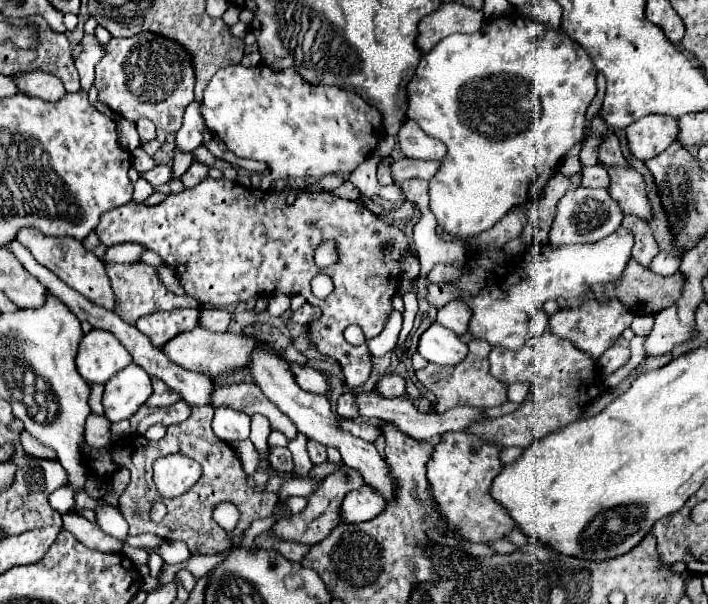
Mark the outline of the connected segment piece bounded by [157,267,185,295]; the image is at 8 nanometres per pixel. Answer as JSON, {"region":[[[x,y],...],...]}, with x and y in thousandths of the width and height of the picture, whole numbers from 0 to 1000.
{"region":[[[222,442],[222,452],[225,452],[225,462],[227,462],[227,469],[230,469],[230,472],[236,472],[236,478],[239,478],[242,485],[250,485],[250,488],[261,488],[261,485],[256,482],[253,469],[250,469],[250,459],[247,459],[247,452],[242,452],[242,445],[233,445],[233,442]]]}

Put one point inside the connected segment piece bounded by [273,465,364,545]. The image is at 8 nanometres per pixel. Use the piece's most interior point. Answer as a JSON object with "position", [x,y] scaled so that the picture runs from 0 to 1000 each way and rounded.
{"position":[452,854]}

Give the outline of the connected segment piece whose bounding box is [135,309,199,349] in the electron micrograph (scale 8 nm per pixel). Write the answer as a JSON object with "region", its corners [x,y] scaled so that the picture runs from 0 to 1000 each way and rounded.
{"region":[[[256,512],[256,515],[227,515],[194,531],[194,545],[210,558],[210,565],[230,578],[230,571],[253,551],[270,548],[281,538],[281,512]]]}

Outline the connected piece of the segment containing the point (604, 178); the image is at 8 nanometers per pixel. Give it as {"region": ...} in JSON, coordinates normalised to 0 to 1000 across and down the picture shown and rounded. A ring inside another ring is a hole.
{"region":[[[843,270],[838,276],[823,276],[823,296],[821,296],[821,310],[849,310],[855,313],[855,306],[860,306],[860,290],[855,290],[855,273]]]}

